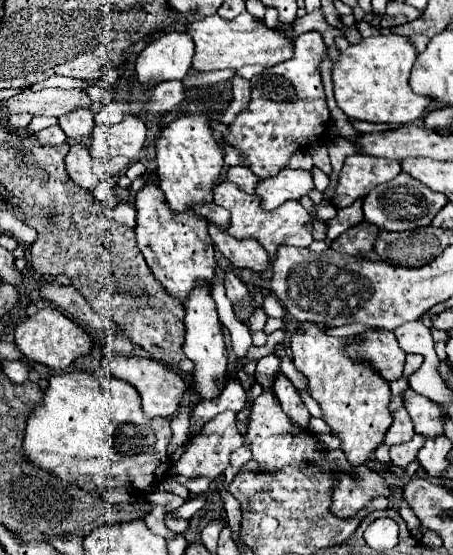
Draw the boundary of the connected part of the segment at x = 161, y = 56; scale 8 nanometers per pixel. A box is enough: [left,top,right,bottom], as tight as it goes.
[135,31,193,87]

